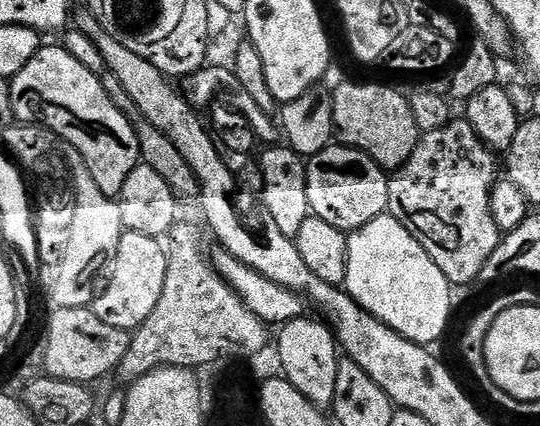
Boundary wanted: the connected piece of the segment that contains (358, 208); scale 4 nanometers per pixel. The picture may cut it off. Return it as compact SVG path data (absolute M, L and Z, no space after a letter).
M329 144L309 157L307 170L307 202L309 211L330 226L353 232L383 215L388 209L389 175L359 148L345 144Z

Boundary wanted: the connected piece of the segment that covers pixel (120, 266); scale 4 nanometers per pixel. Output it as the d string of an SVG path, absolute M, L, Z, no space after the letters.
M125 231L118 242L116 259L110 265L112 277L108 285L103 285L102 291L93 299L90 307L92 313L106 326L121 328L126 333L131 333L139 328L158 306L158 298L162 298L162 286L166 286L166 266L168 265L168 252L159 239L155 236L138 234Z

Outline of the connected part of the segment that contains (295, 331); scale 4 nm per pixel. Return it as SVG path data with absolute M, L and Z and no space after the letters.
M308 319L292 320L279 329L280 364L284 367L283 375L315 408L328 410L334 402L341 357L338 355L336 337L327 323Z

